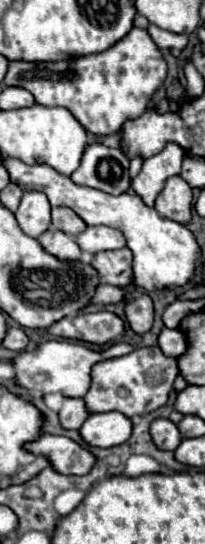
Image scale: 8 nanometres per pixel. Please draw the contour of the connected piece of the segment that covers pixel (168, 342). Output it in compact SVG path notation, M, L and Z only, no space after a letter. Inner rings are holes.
M164 328L158 334L158 346L166 356L176 358L178 354L182 354L182 350L186 350L186 336L180 330Z

